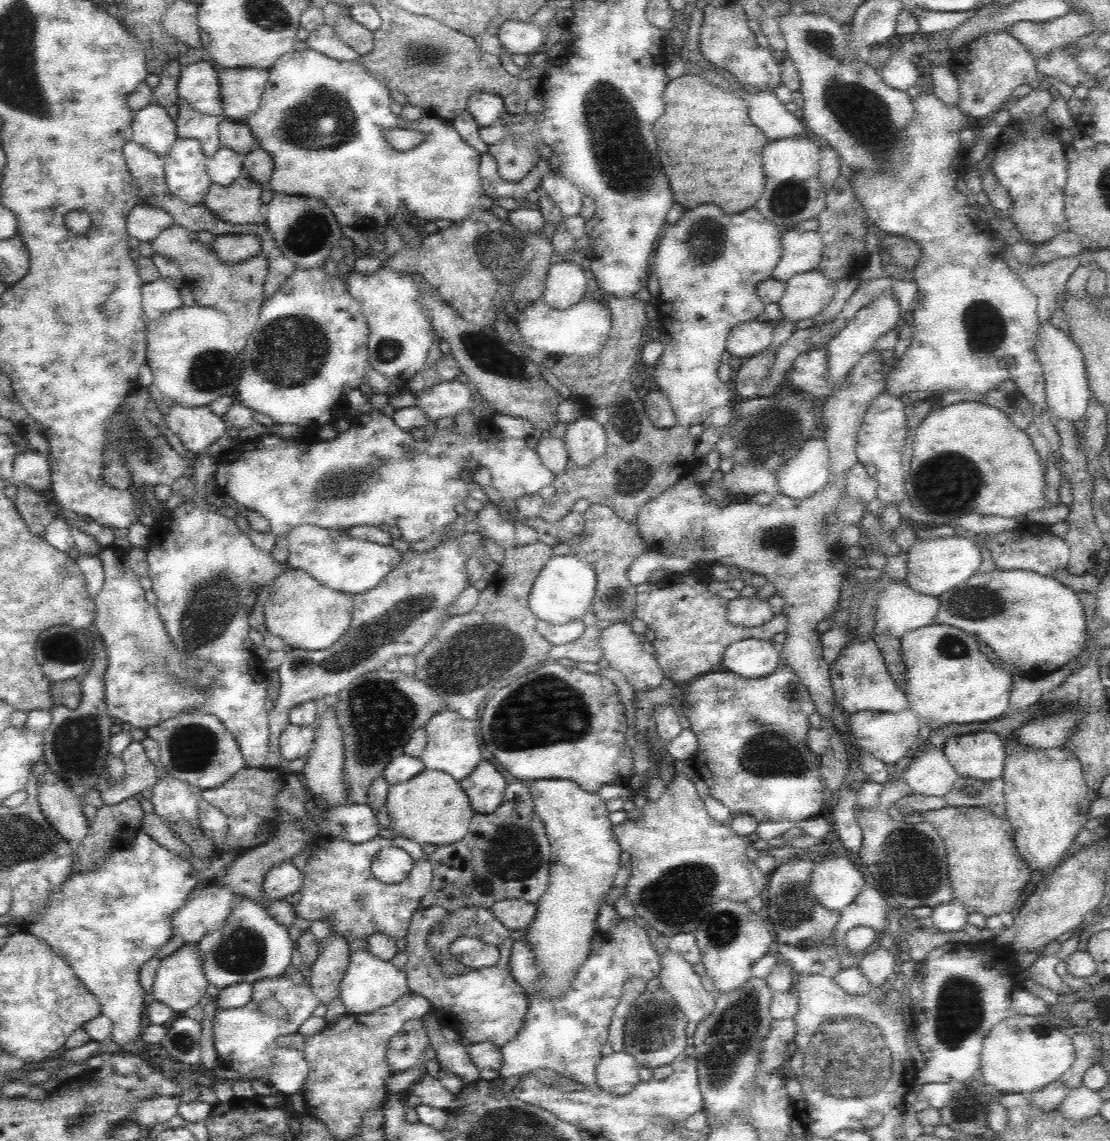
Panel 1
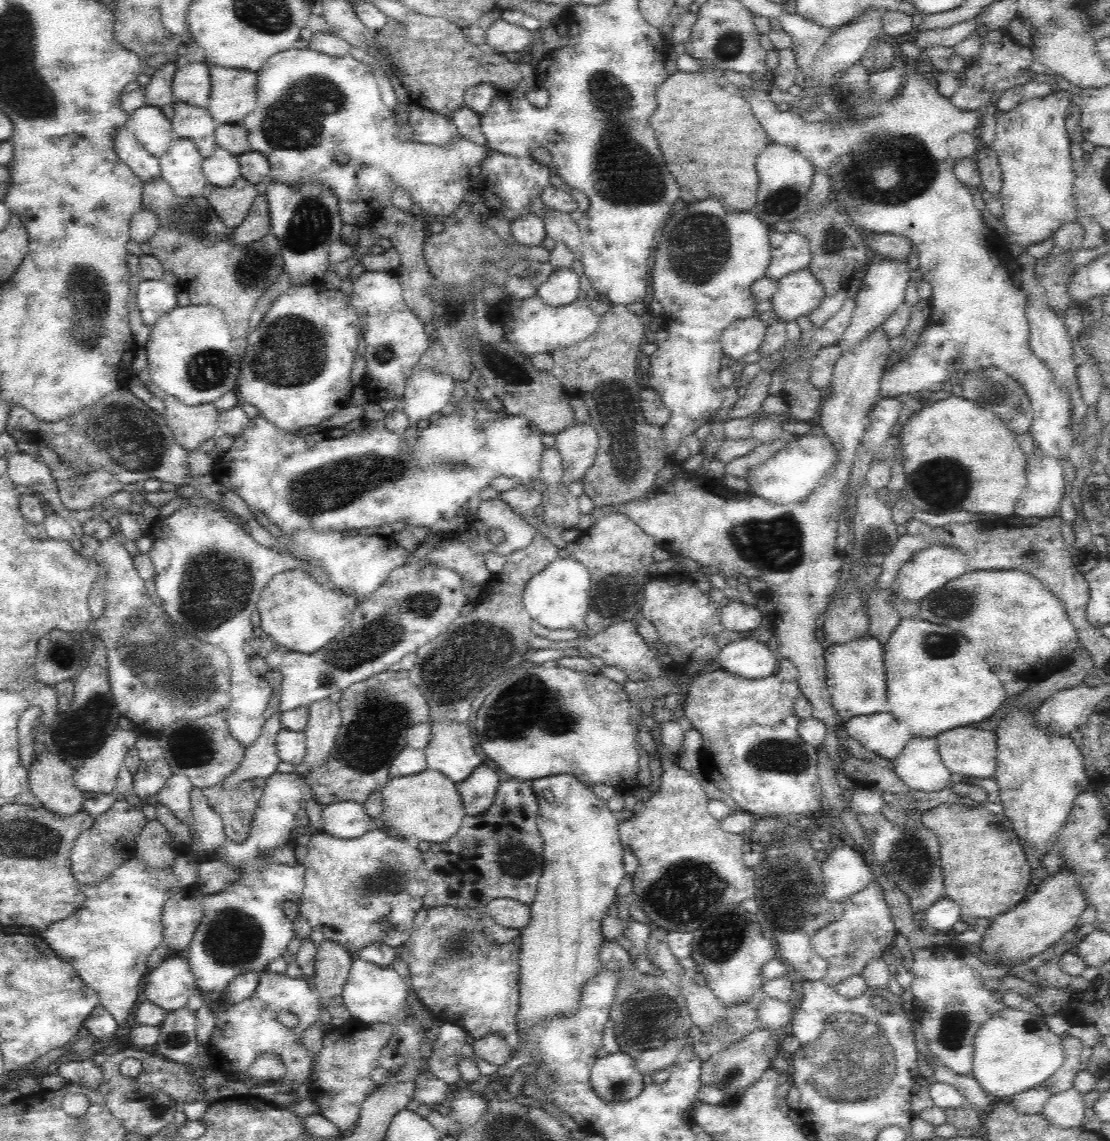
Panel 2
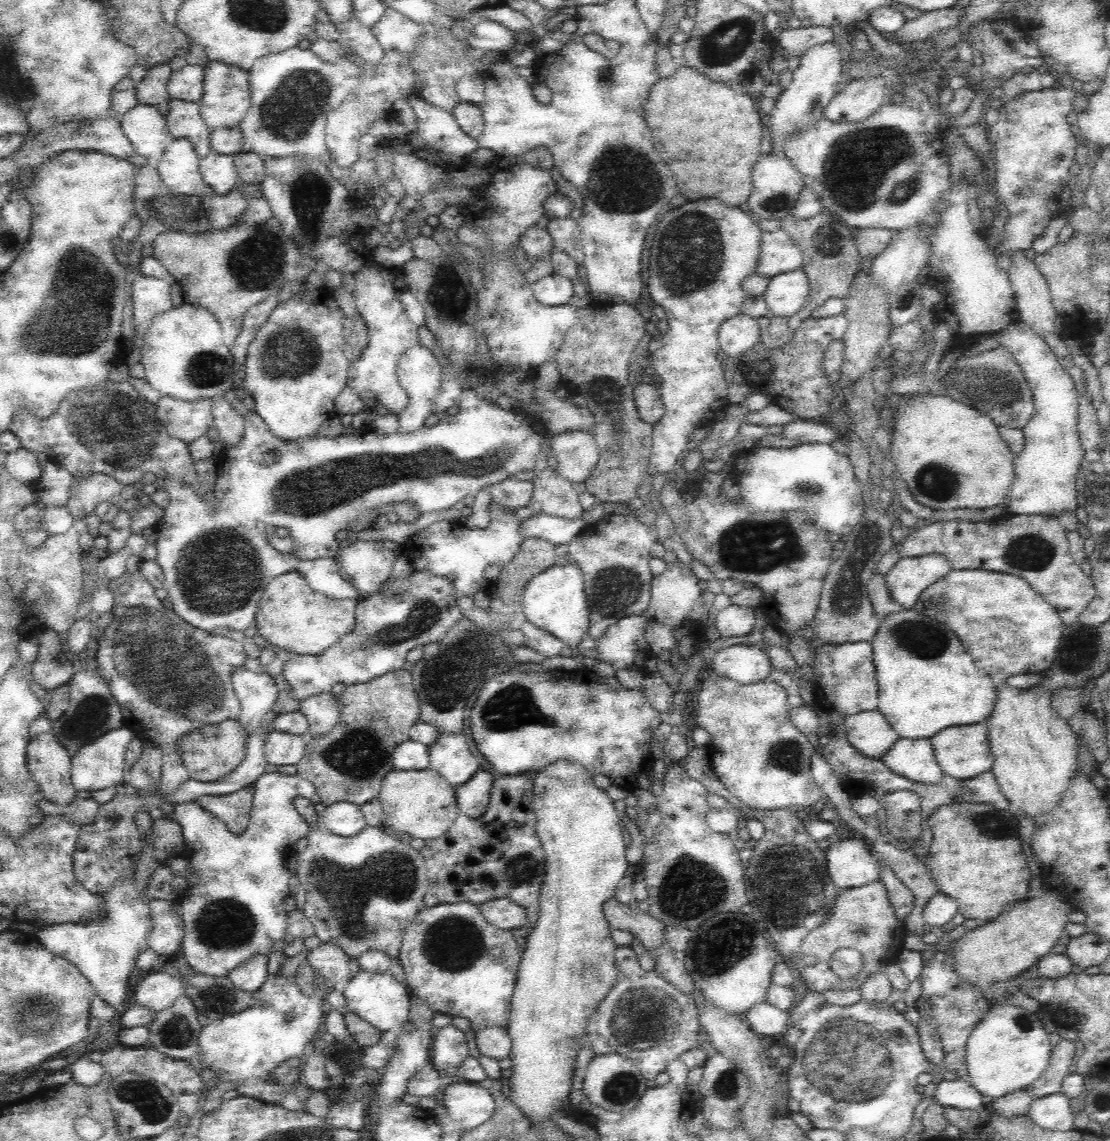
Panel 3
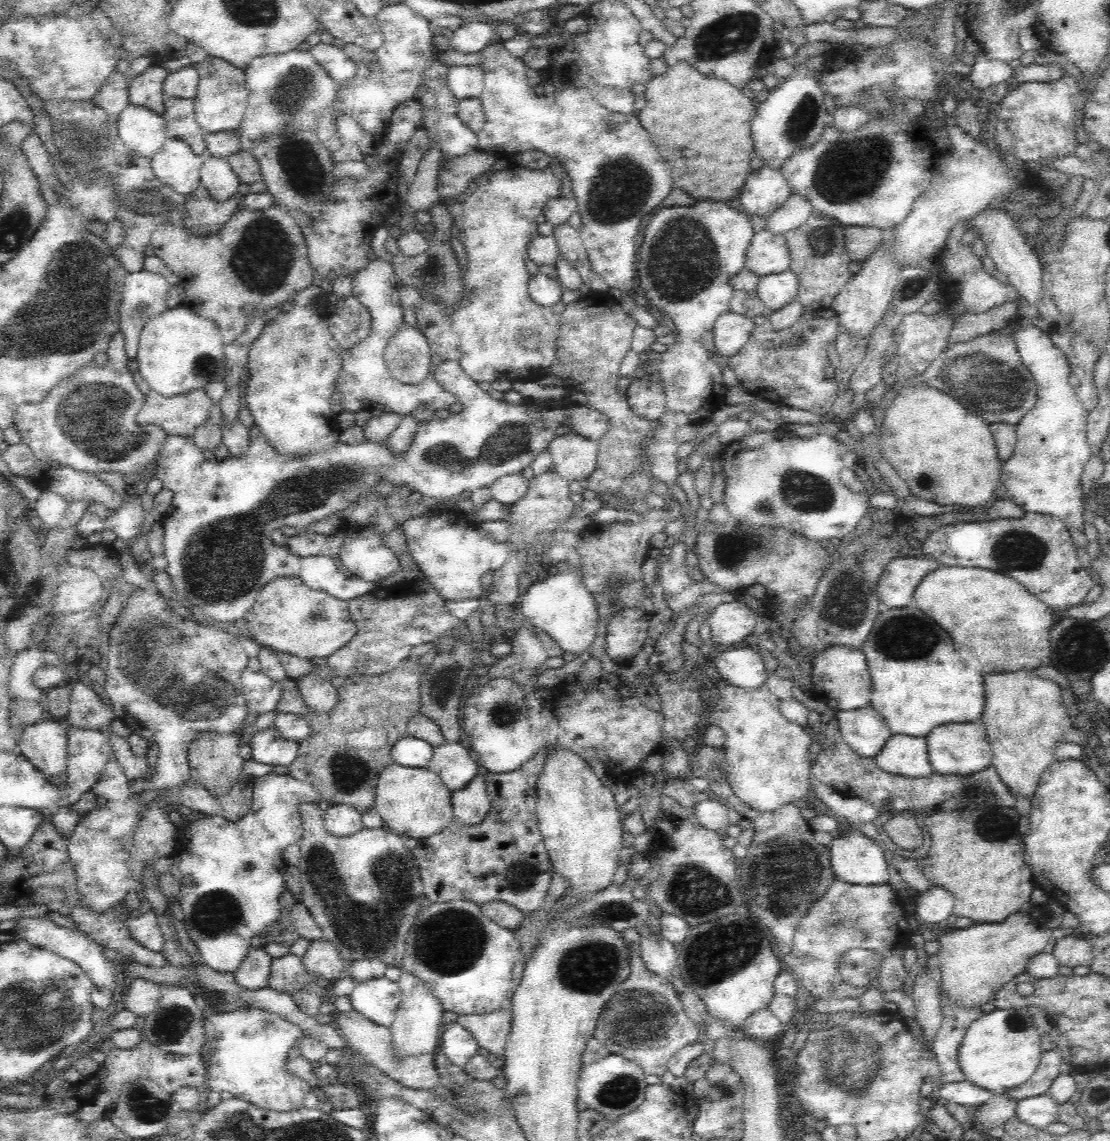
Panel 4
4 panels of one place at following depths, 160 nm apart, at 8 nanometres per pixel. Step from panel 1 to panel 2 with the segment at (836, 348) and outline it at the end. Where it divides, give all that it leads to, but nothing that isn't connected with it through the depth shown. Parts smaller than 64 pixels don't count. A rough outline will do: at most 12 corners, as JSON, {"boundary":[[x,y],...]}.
{"boundary":[[907,260],[869,261],[850,324],[852,348],[904,302]]}

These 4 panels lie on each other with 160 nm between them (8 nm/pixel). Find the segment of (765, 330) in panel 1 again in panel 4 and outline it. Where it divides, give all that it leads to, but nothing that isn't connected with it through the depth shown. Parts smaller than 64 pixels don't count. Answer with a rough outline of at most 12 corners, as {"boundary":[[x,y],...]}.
{"boundary":[[728,311],[713,326],[715,353],[734,356],[754,328],[754,319]]}

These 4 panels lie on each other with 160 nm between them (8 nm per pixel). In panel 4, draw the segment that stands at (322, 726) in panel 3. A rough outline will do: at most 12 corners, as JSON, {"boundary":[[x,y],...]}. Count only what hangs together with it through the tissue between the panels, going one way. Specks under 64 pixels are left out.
{"boundary":[[314,671],[295,680],[312,712],[328,712],[338,700],[328,678]]}

